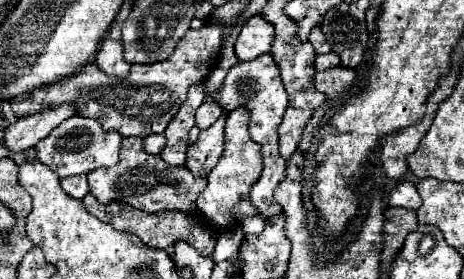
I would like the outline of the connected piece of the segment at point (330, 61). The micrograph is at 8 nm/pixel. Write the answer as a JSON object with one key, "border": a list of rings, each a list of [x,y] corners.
{"border":[[[332,51],[326,55],[318,55],[316,57],[316,71],[324,71],[324,69],[332,69],[332,67],[340,67],[340,57]]]}

